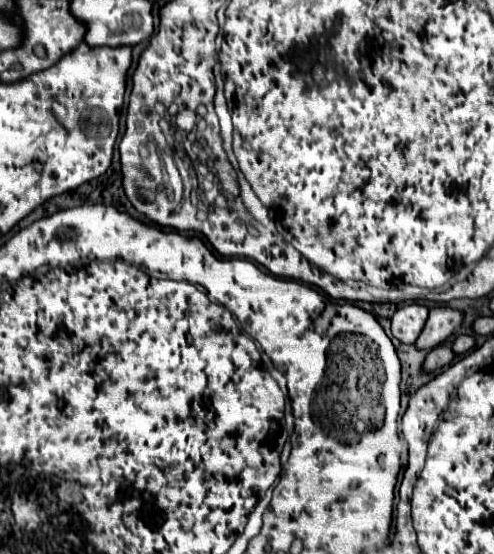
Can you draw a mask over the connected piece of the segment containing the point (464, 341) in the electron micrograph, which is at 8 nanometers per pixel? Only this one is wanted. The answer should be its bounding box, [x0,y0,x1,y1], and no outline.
[452,334,474,354]

